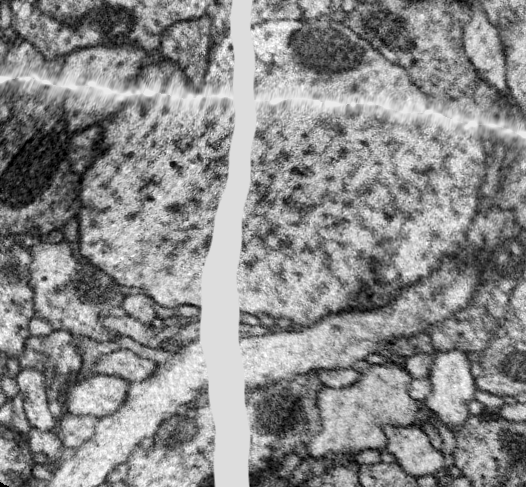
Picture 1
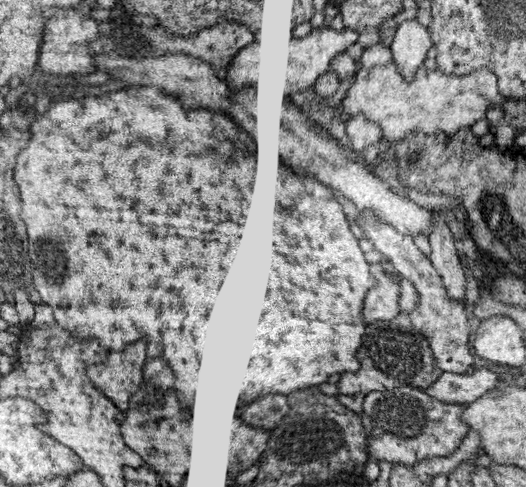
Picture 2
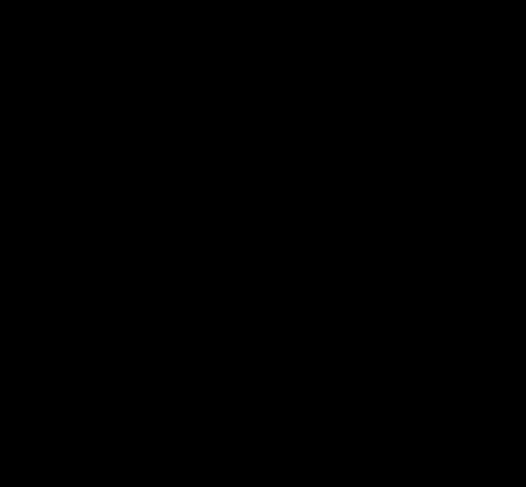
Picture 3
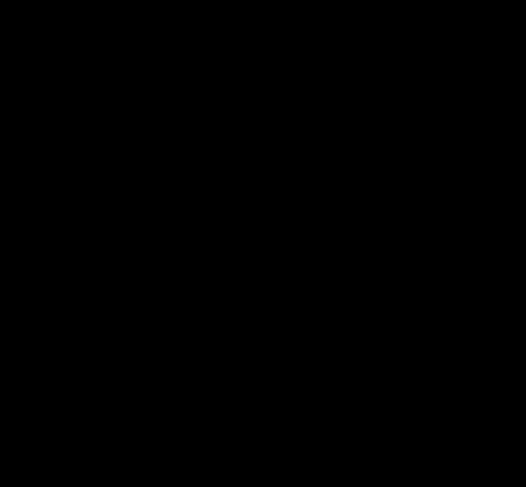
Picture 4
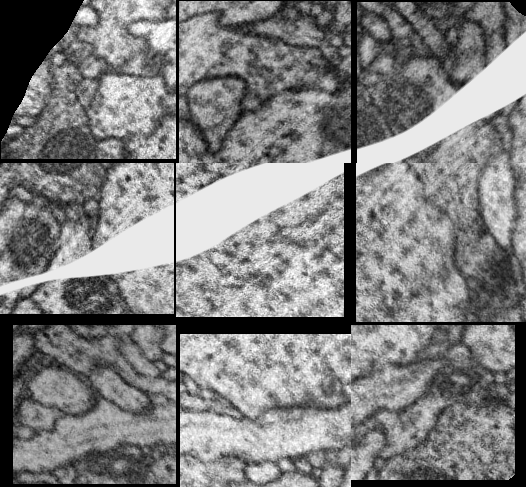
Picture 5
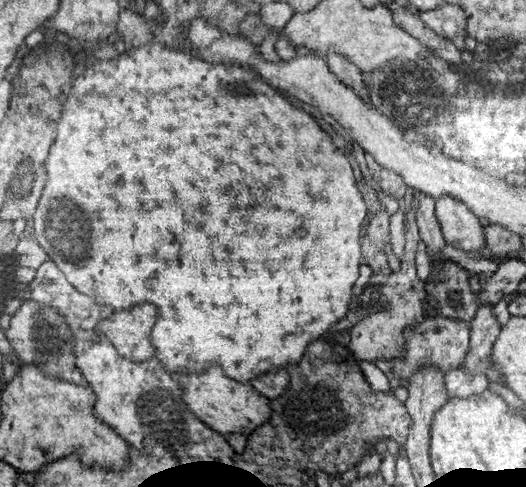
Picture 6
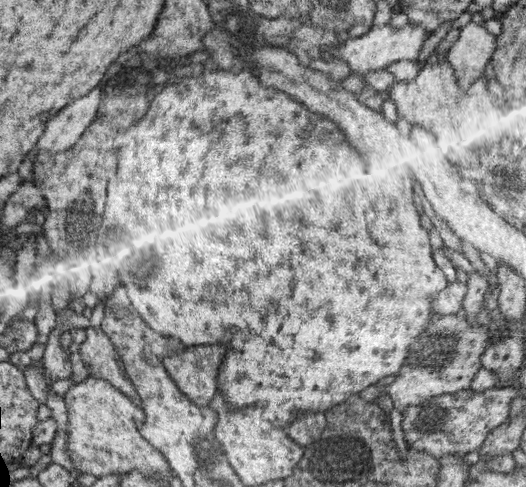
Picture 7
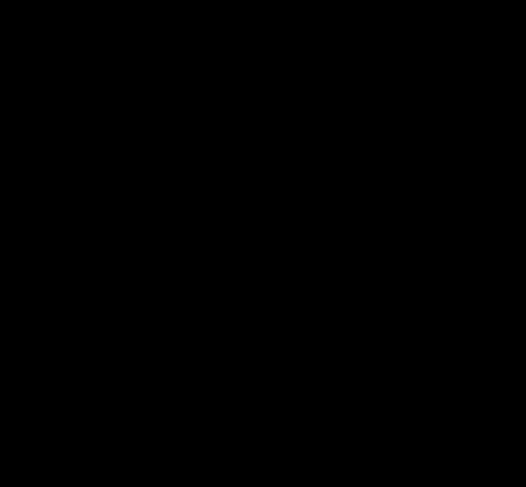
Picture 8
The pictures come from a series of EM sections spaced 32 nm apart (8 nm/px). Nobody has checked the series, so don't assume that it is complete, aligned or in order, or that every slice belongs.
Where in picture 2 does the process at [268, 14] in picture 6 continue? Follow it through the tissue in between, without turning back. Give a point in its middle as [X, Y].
[328, 85]

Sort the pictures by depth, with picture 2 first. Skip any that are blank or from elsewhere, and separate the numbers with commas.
2, 5, 7, 1, 6

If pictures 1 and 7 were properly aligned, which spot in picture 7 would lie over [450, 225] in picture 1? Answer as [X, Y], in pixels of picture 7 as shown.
[237, 88]

